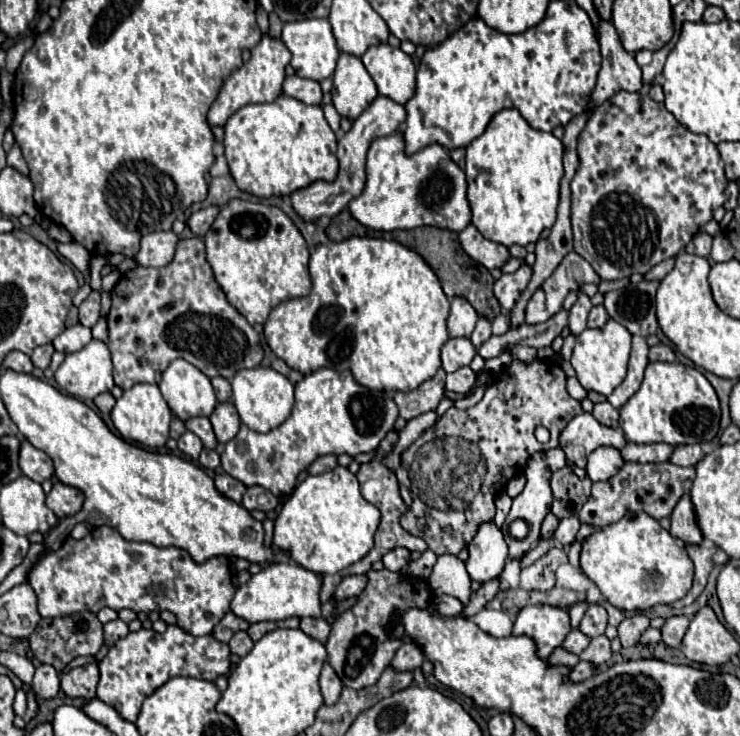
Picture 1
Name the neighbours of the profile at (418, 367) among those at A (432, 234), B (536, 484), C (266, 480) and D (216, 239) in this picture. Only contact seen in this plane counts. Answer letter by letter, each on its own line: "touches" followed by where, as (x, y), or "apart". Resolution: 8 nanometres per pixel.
A: touches (425, 262)
B: apart
C: touches (352, 375)
D: touches (297, 297)

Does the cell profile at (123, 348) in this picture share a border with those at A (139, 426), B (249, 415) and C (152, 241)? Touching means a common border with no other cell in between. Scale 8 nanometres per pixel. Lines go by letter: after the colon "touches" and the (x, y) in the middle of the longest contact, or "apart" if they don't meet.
A: touches (140, 382)
B: touches (243, 369)
C: touches (164, 264)

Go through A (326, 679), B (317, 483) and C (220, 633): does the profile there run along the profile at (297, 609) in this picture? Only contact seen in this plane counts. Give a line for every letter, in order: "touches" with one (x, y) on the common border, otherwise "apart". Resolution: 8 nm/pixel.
A: apart
B: touches (309, 569)
C: touches (240, 617)

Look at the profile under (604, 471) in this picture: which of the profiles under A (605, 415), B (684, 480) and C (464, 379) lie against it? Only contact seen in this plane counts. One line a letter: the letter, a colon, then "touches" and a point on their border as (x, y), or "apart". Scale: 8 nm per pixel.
A: apart
B: touches (611, 477)
C: apart

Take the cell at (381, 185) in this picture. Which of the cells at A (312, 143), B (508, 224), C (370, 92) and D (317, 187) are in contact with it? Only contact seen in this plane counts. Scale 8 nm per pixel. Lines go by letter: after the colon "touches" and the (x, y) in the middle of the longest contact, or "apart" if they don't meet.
A: apart
B: touches (466, 189)
C: apart
D: touches (365, 164)

